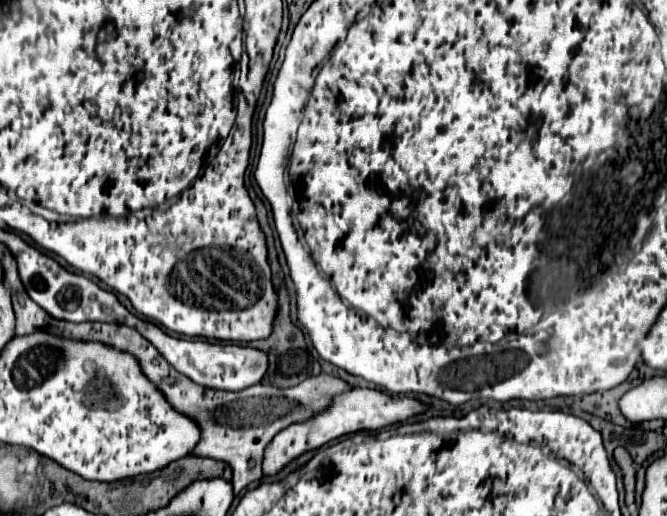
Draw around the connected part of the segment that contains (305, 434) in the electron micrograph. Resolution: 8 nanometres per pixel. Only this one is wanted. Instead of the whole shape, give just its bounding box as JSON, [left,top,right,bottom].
[263,388,425,474]

